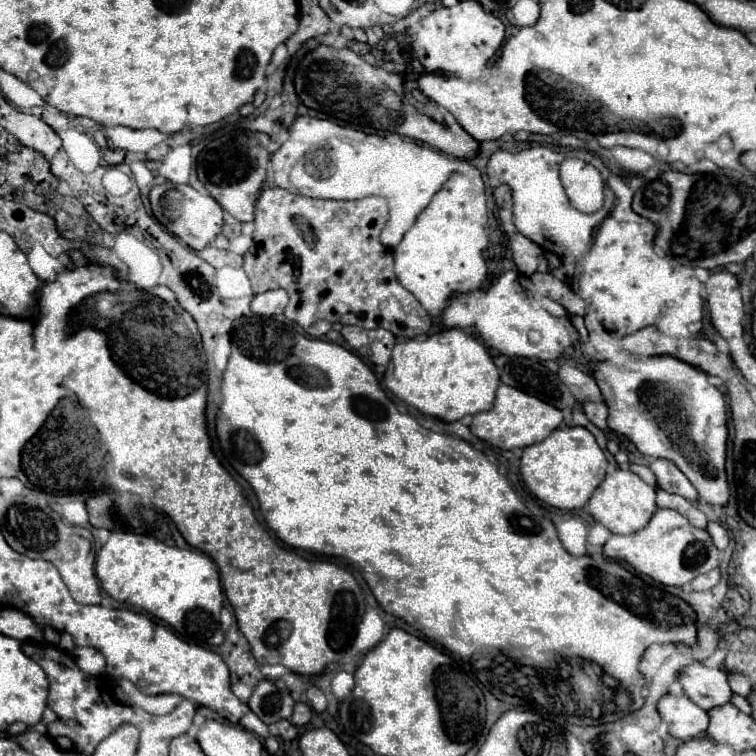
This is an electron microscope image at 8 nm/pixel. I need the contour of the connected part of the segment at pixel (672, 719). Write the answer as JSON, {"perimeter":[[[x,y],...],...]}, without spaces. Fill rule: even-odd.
{"perimeter":[[[664,694],[658,702],[658,714],[668,724],[668,732],[674,738],[688,740],[700,736],[708,728],[708,712],[696,706],[688,696]]]}

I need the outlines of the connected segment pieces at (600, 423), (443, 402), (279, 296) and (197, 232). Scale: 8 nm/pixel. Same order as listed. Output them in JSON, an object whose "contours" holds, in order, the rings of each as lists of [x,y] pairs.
{"contours":[[[[584,402],[584,404],[582,404],[582,410],[586,412],[586,416],[588,416],[588,420],[590,420],[592,424],[596,424],[596,426],[602,428],[602,430],[606,430],[606,416],[608,416],[608,408],[606,408],[604,402],[600,402],[600,404]]],[[[450,328],[422,342],[398,342],[392,350],[384,384],[416,410],[442,422],[456,422],[468,414],[478,414],[492,408],[496,388],[500,386],[500,376],[484,344],[460,328]]],[[[268,290],[262,294],[254,294],[252,298],[252,312],[262,314],[262,316],[272,316],[272,314],[282,314],[288,304],[288,292],[284,290]]],[[[180,184],[180,186],[168,186],[164,192],[158,192],[162,188],[152,190],[152,214],[156,216],[156,220],[166,226],[174,236],[178,236],[180,240],[184,240],[186,246],[190,246],[192,250],[202,250],[206,248],[220,232],[224,226],[224,208],[208,194],[200,194],[198,190],[194,190],[188,184]]]]}

